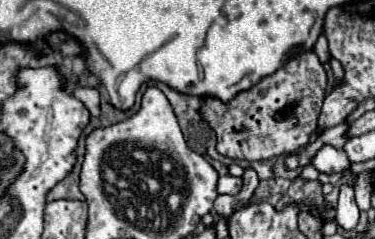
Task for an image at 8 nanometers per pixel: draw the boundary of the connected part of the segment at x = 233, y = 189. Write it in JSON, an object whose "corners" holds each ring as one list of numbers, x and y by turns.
{"corners":[[223,175,219,177,219,193,229,193,229,195,237,195,243,187,243,179,241,177,233,177,233,175]]}

